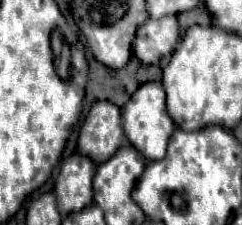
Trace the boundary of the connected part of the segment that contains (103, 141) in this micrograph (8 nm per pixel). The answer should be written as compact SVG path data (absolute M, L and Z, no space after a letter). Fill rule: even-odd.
M96 101L82 123L78 151L100 165L120 149L120 143L124 143L120 107L110 101Z

